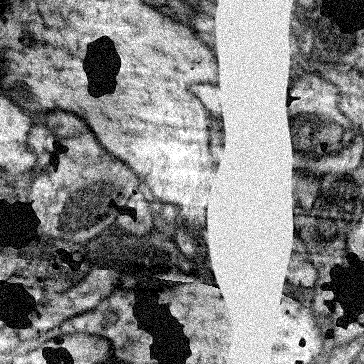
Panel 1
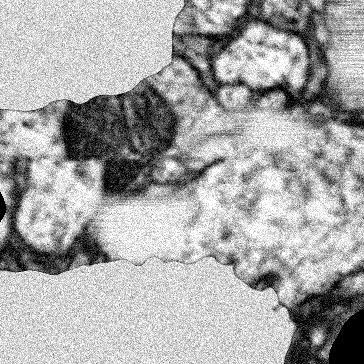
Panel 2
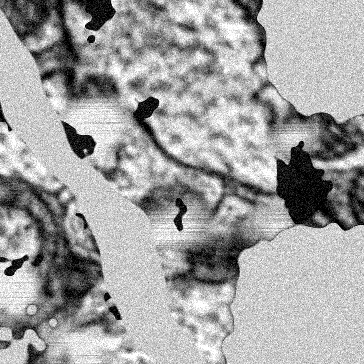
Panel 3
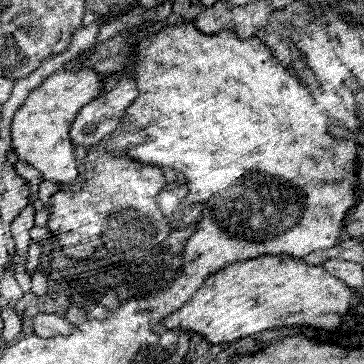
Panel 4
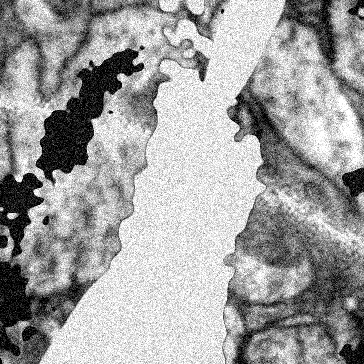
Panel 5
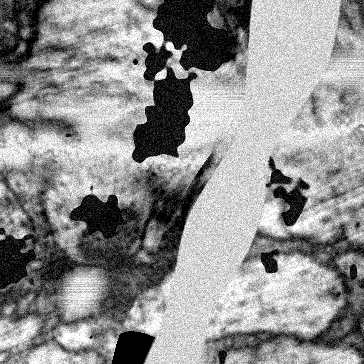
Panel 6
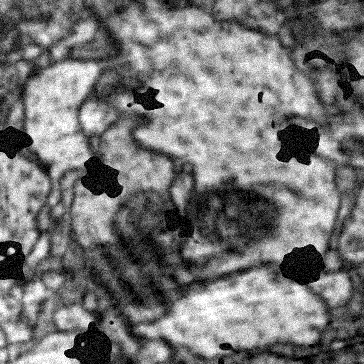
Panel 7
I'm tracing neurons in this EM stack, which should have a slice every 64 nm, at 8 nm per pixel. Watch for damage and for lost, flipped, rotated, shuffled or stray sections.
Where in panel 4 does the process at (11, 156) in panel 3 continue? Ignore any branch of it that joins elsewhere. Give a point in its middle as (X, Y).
(41, 128)

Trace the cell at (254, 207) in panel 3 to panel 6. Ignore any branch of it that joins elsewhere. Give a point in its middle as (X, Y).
(155, 235)

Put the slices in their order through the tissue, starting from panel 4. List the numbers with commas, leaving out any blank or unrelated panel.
4, 7, 5, 6, 2, 1, 3

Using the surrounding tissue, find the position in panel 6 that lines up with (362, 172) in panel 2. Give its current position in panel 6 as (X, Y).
(93, 13)

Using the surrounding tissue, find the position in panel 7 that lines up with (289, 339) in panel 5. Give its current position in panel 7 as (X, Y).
(30, 216)

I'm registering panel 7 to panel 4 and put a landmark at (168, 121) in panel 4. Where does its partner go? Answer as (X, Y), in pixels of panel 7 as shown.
(177, 106)

